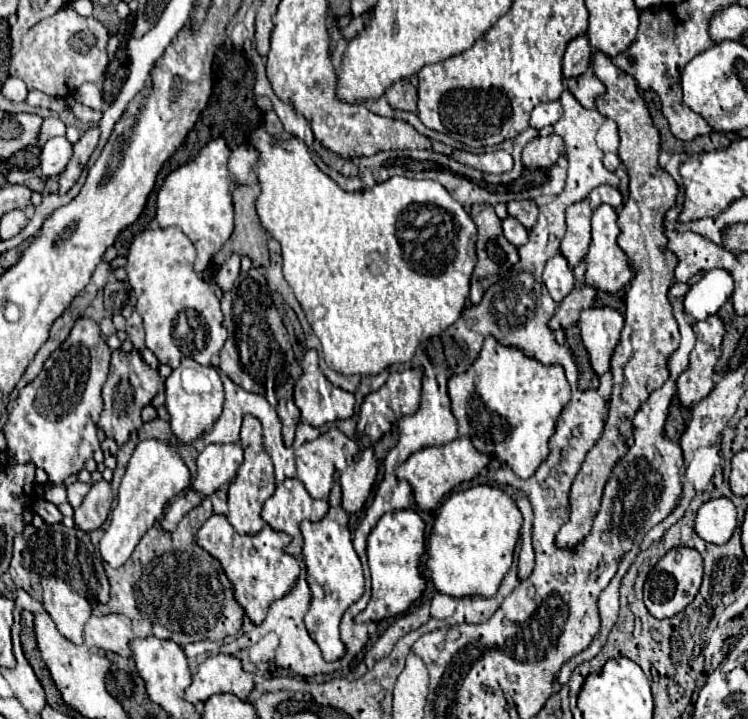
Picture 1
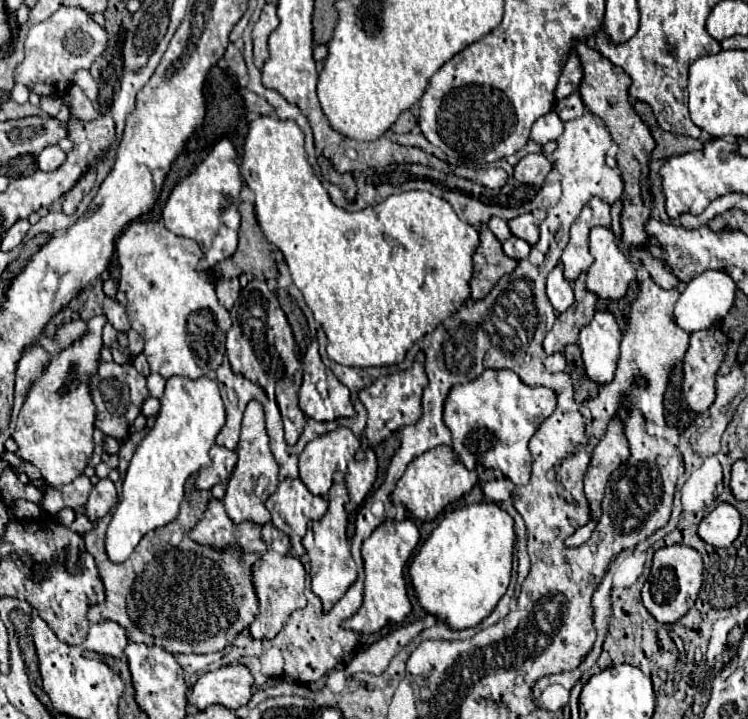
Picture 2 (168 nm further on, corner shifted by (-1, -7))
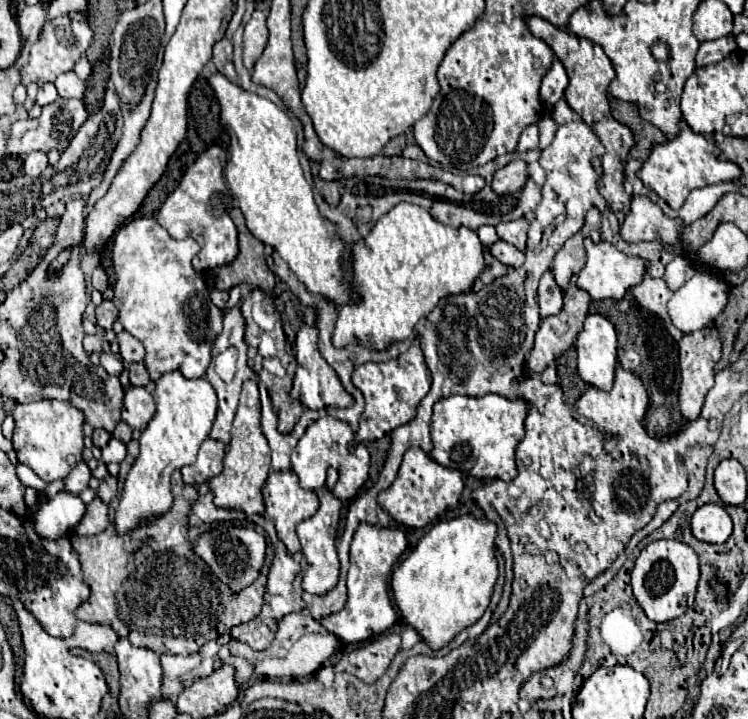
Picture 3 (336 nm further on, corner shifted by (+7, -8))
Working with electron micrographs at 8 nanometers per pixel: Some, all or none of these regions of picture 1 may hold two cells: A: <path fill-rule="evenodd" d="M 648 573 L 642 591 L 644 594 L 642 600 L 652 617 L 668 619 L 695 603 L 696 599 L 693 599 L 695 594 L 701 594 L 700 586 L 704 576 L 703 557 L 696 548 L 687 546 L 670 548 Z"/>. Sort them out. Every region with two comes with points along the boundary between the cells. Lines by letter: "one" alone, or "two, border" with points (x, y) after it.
A: one

